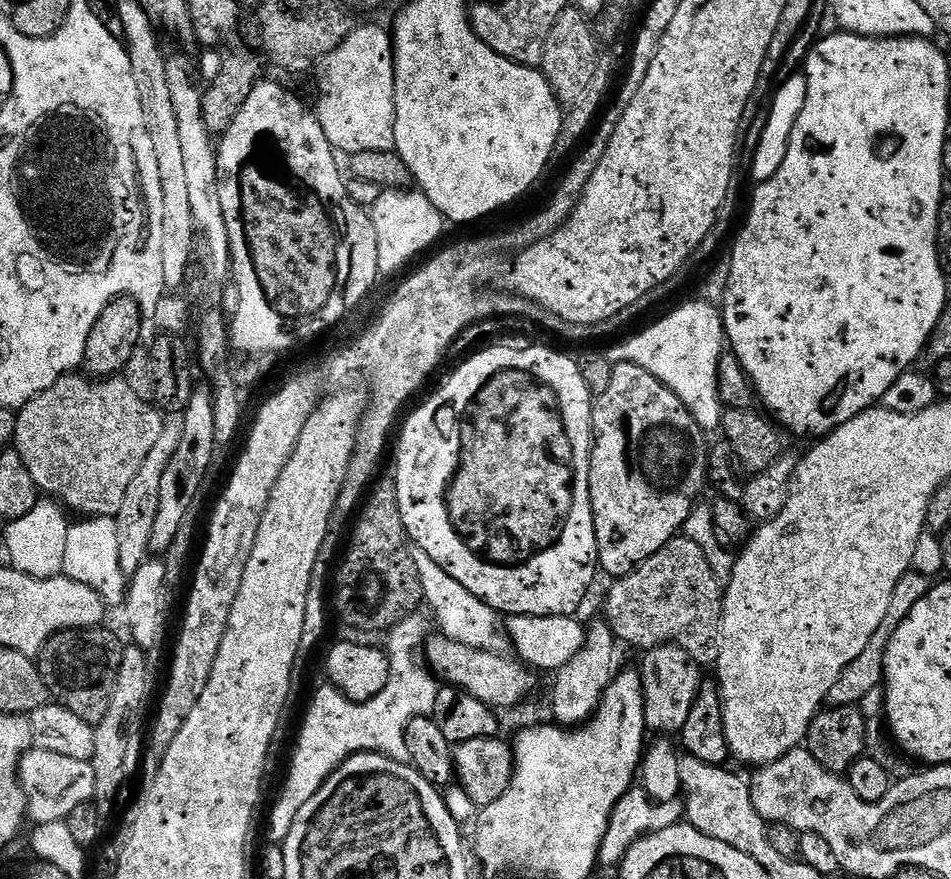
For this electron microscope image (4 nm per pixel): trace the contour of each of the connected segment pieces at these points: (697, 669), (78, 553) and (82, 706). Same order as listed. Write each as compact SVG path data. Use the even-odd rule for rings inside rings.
M674 644L657 645L643 656L645 658L640 666L640 673L644 690L645 727L660 732L658 734L677 733L683 729L697 690L703 683L703 669L690 654Z
M93 516L81 519L81 524L73 523L68 529L65 538L65 558L62 561L63 575L70 577L74 582L82 582L82 586L90 586L103 598L109 609L119 609L124 603L128 592L129 577L122 574L122 565L118 559L118 526L111 516Z
M108 626L99 628L79 628L77 632L55 632L41 650L38 657L38 667L44 683L50 689L50 696L57 704L61 704L66 710L78 714L82 722L97 726L107 714L108 707L115 694L116 679L119 667L122 665L125 645L108 629Z

